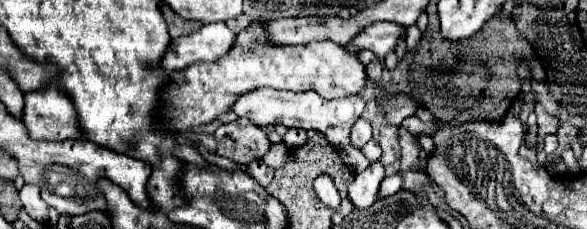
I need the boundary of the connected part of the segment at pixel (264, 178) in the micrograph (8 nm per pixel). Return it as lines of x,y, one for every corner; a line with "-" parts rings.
253,160
253,162
249,164
249,172
251,172
251,176
265,188
273,179
275,170
266,165
263,160

